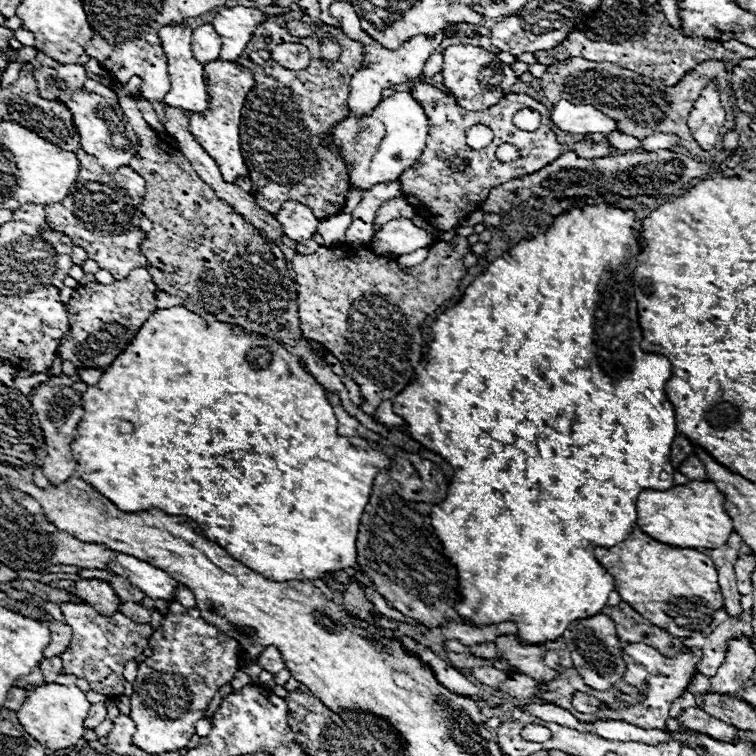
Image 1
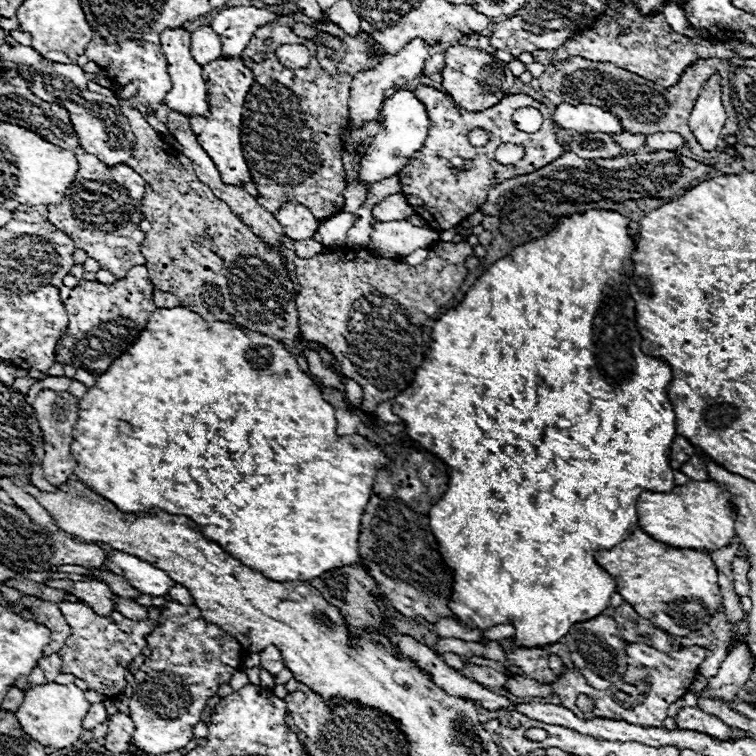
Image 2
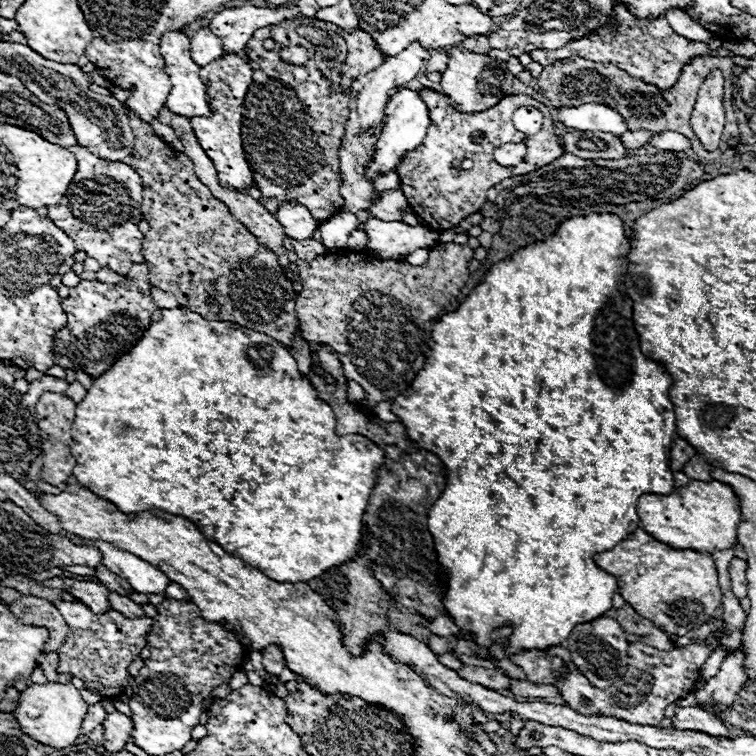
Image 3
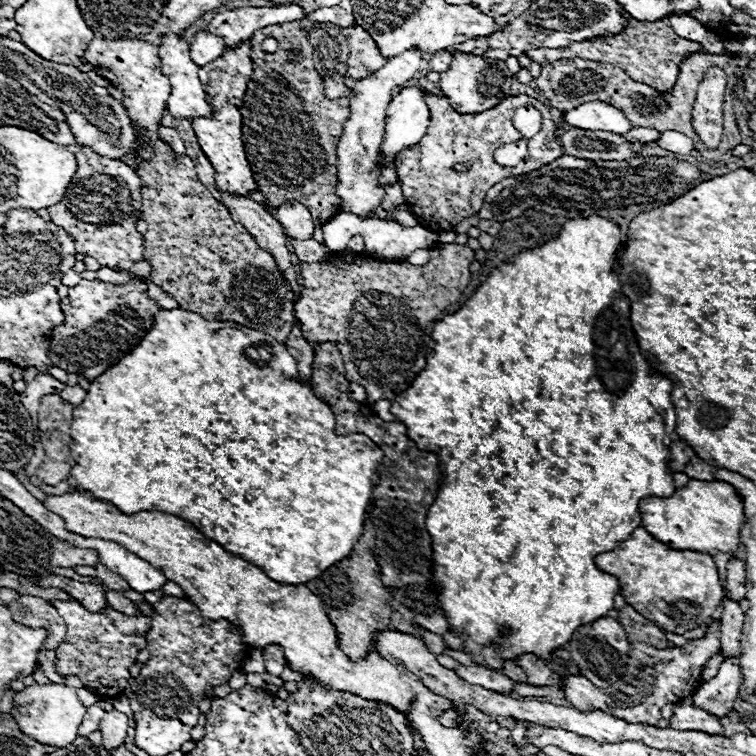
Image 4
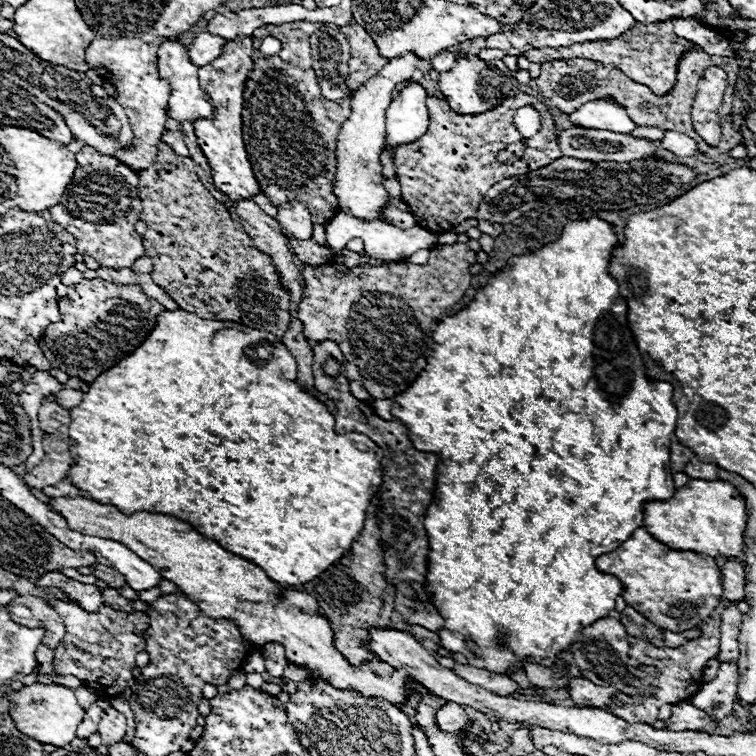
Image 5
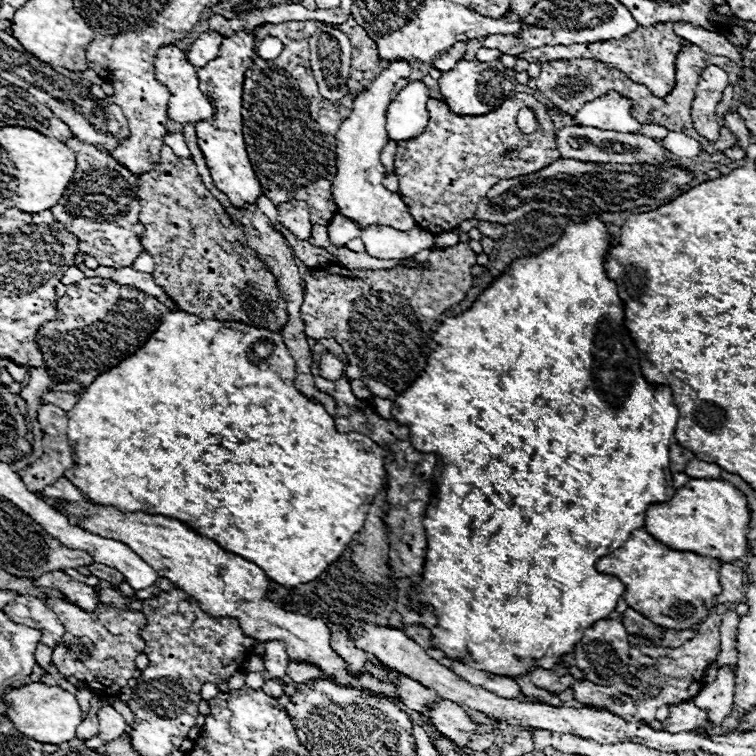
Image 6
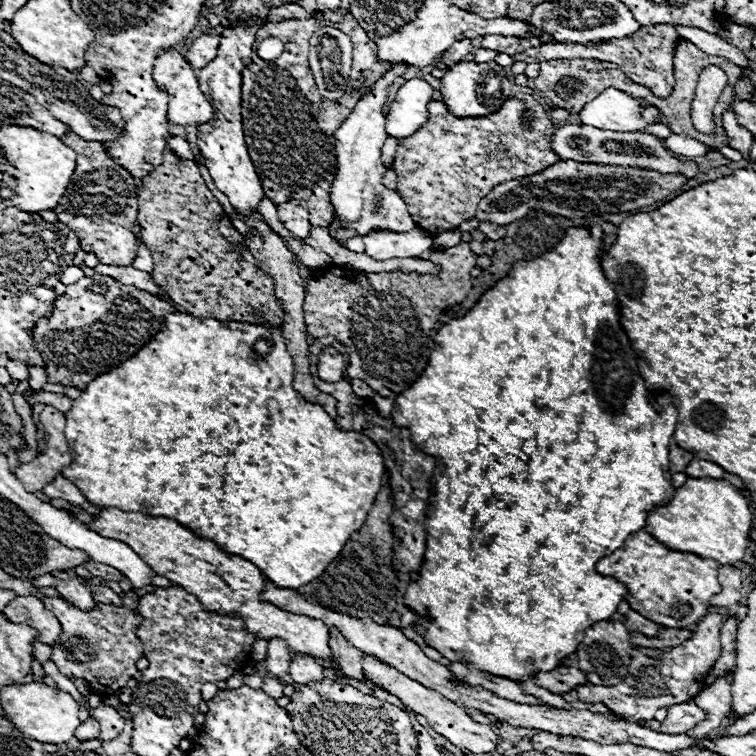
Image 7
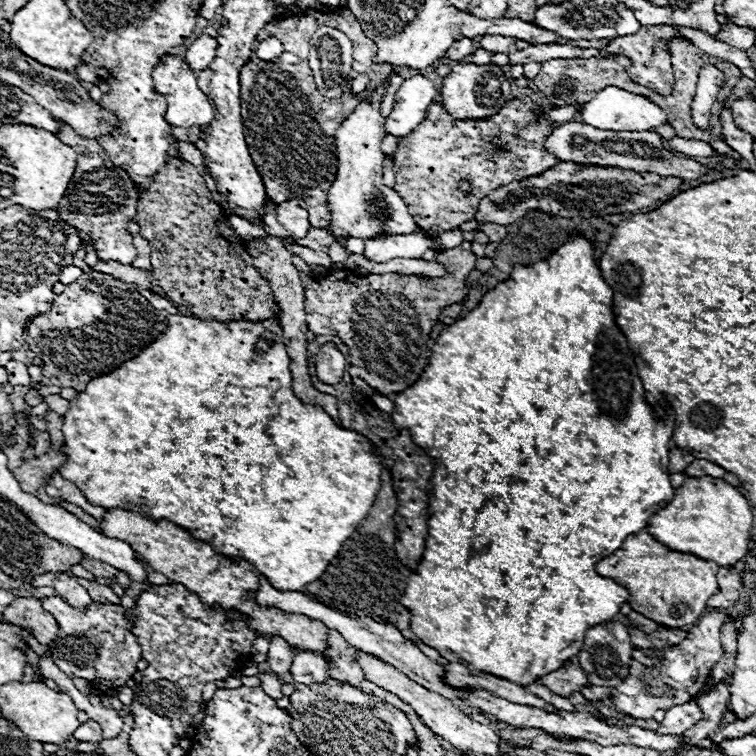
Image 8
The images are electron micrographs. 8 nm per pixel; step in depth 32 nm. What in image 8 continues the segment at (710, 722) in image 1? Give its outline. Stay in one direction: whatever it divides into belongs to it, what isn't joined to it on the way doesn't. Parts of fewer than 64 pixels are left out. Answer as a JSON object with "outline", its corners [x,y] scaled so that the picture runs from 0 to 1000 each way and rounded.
{"outline":[[[918,926],[899,931],[899,934],[889,934],[878,952],[870,960],[870,971],[905,971],[910,963],[915,963],[923,952],[929,950],[929,939],[923,937],[923,931]]]}

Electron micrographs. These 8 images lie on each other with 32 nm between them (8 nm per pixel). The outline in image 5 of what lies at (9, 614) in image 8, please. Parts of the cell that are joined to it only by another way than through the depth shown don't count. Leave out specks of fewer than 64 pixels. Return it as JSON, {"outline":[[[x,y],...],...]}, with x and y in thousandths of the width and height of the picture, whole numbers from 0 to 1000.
{"outline":[[[24,788],[8,802],[13,817],[24,825],[32,825],[37,831],[58,831],[58,849],[63,857],[74,857],[82,849],[82,841],[87,839],[85,823],[79,823],[79,815],[56,794],[48,788]]]}

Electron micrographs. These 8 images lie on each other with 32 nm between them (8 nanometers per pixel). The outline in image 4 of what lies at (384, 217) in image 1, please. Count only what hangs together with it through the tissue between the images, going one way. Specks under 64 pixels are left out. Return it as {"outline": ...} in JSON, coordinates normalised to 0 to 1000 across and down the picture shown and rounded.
{"outline":[[[526,241],[511,246],[508,267],[497,275],[497,278],[500,278],[500,288],[508,288],[508,291],[511,291],[511,288],[513,288],[513,278],[516,278],[519,272],[524,272],[524,270],[537,270],[537,265],[534,265],[534,259],[532,259],[532,251],[529,251]]]}

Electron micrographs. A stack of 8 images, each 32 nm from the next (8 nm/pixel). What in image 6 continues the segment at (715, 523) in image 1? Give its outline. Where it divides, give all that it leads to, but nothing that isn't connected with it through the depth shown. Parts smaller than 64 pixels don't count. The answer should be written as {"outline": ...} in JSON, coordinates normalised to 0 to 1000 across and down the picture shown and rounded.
{"outline":[[[913,632],[902,646],[894,648],[889,661],[857,672],[852,701],[889,728],[918,730],[934,738],[939,735],[960,746],[987,735],[989,690],[989,664],[984,653],[979,653],[979,648],[974,648],[966,638]]]}

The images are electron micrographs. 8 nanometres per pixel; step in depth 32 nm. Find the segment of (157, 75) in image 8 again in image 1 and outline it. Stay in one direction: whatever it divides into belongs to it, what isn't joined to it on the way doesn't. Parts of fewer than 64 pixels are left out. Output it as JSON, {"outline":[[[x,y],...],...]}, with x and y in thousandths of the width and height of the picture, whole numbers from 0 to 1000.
{"outline":[[[243,32],[238,34],[217,34],[212,42],[212,56],[217,61],[220,77],[222,77],[222,101],[225,101],[225,122],[220,124],[217,135],[222,140],[233,140],[243,148],[254,151],[270,151],[275,146],[275,122],[272,122],[272,108],[267,103],[267,87],[265,82],[254,74],[251,53],[254,53],[254,40]]]}

